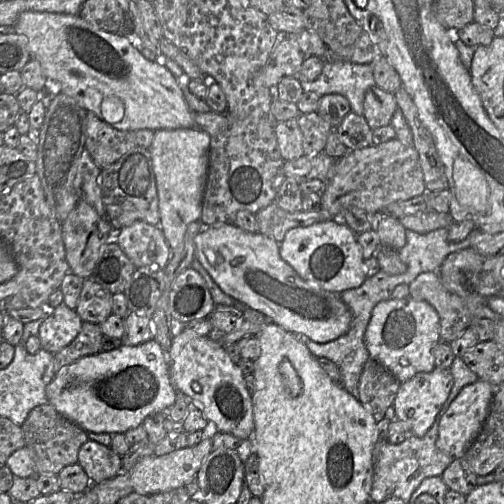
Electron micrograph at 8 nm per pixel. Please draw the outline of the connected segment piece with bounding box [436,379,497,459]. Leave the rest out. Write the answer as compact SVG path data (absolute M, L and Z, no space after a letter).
M480 379L462 388L440 417L436 447L441 452L452 456L454 459L464 458L466 451L482 430L496 391L497 389L490 383Z

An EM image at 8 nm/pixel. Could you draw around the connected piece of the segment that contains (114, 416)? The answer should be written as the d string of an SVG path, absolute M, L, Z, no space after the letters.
M155 341L131 346L122 345L110 352L87 355L62 367L46 387L47 401L58 413L87 433L126 433L143 425L151 414L167 412L175 403L177 390L170 377L167 353Z

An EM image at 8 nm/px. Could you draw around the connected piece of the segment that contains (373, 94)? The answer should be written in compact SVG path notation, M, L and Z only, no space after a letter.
M376 85L366 91L363 117L371 129L389 125L397 109L398 105L393 93L387 92Z

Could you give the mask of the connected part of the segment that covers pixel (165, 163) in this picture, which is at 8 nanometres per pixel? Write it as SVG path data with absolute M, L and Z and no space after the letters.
M162 129L155 131L153 143L149 148L159 200L159 226L171 249L171 257L174 250L183 243L188 225L194 221L201 221L210 141L211 136L200 129Z

